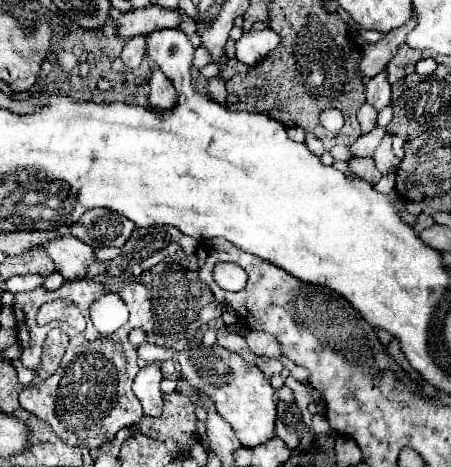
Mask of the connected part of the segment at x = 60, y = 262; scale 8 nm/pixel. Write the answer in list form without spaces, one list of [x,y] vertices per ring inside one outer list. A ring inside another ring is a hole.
[[[68,232],[44,242],[40,248],[46,250],[56,266],[56,272],[60,272],[66,280],[82,278],[88,272],[88,266],[94,262],[92,246],[80,242]]]

